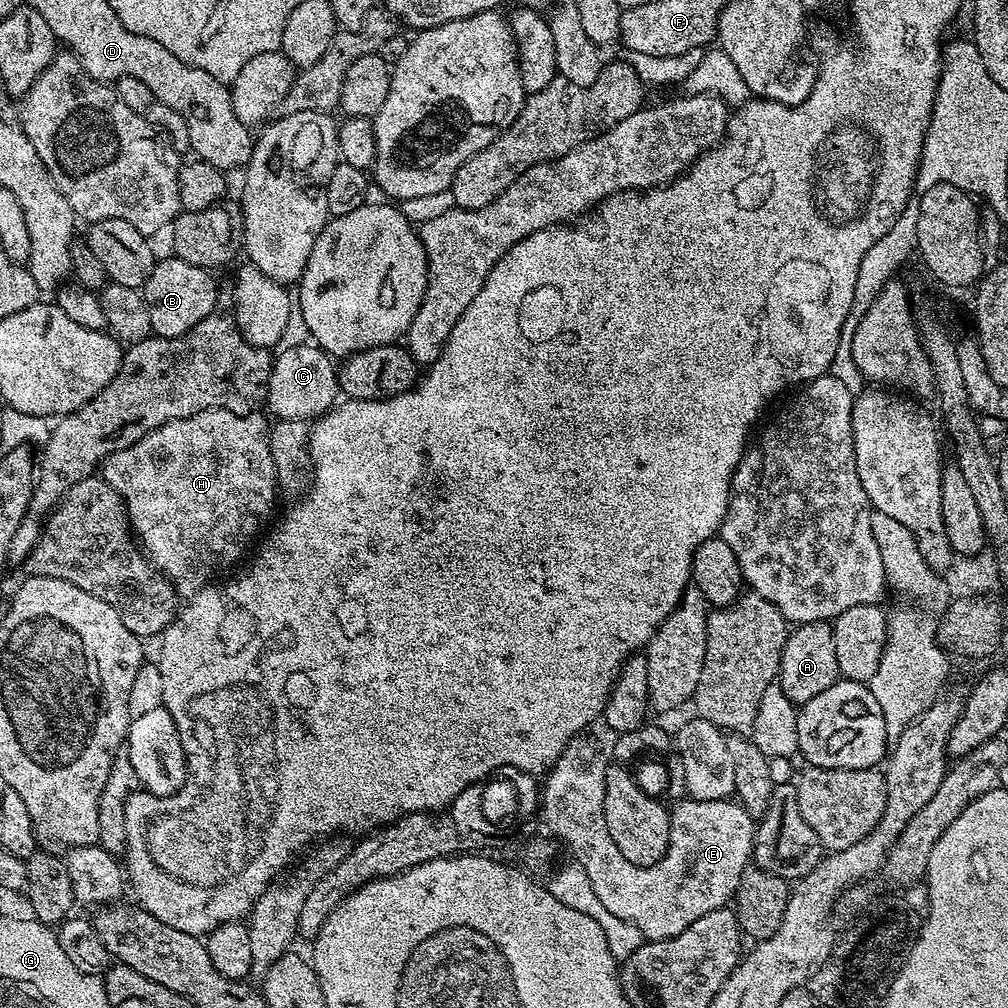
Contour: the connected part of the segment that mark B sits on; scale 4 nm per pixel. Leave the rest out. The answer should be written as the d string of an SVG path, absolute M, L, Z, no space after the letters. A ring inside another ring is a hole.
M175 254L157 259L150 270L150 278L142 289L144 301L150 310L150 326L153 333L166 338L181 336L190 331L202 318L217 311L216 280L207 268L199 268L190 262L180 260Z

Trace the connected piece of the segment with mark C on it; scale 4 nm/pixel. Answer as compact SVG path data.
M307 343L292 344L289 348L281 347L275 353L266 408L276 420L312 422L335 408L341 399L340 377L333 357L324 349L317 348L315 343Z

